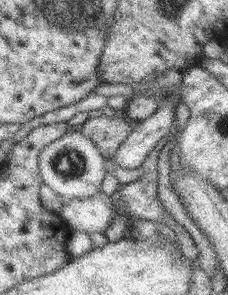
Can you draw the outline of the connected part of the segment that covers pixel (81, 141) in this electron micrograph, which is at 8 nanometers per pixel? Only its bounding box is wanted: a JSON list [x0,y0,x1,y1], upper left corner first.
[39,129,106,201]

